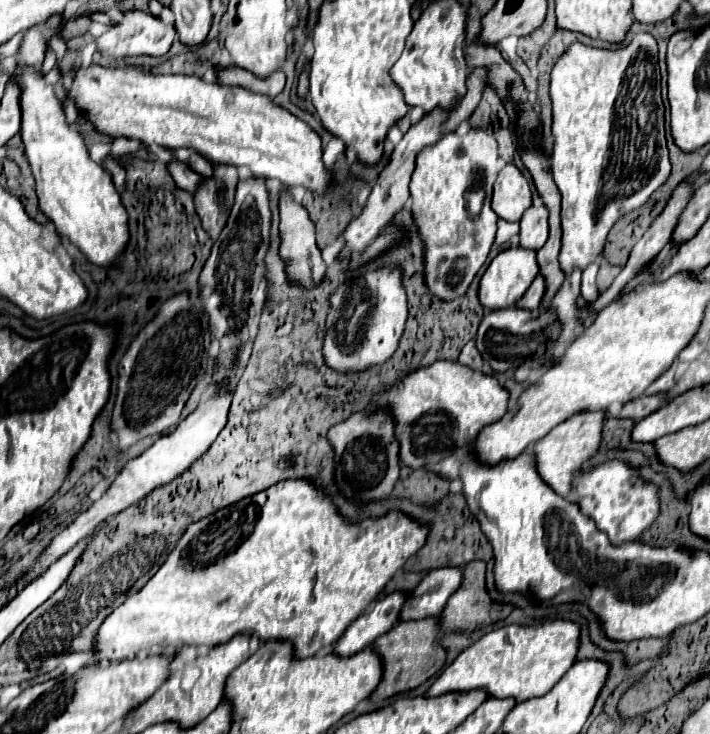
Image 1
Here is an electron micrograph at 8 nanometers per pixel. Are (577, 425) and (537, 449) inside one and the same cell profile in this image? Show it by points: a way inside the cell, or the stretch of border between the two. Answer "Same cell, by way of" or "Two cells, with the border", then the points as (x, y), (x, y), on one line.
Same cell, by way of (563, 441)

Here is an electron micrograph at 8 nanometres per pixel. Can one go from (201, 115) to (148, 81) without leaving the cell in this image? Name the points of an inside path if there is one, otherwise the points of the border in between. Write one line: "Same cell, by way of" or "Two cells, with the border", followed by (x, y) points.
Same cell, by way of (194, 95)

